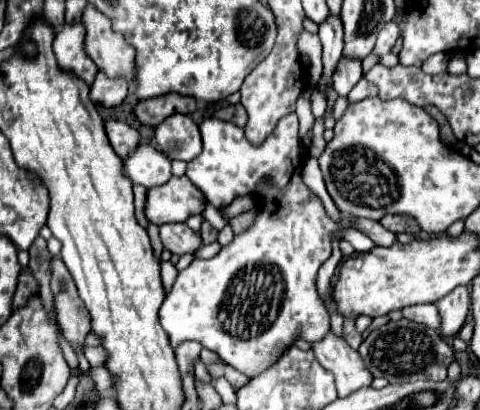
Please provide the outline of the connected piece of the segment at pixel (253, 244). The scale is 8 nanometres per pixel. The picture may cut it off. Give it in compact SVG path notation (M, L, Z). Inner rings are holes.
M295 113L285 115L261 145L247 141L245 131L235 123L221 121L217 117L205 119L199 129L203 137L203 151L199 157L189 161L185 173L187 179L197 185L205 197L207 193L211 193L211 203L219 211L223 211L223 207L229 205L235 197L247 195L237 191L255 193L259 213L255 217L255 223L243 235L235 235L235 239L229 245L221 247L221 251L213 259L195 259L185 271L179 273L171 293L161 305L161 327L167 331L173 349L177 349L185 341L199 341L203 347L211 349L225 363L233 365L237 371L251 379L273 365L297 337L315 343L329 333L329 313L317 293L315 279L319 267L331 257L331 243L333 235L339 233L339 223L335 223L327 215L321 199L303 183L303 165L307 153L299 141L299 119Z

